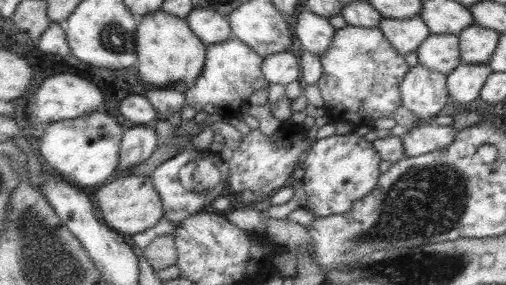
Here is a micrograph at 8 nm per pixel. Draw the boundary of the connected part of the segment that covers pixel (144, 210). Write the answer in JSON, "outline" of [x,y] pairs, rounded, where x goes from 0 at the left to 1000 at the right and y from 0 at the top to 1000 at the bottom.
{"outline":[[[245,614],[229,632],[200,649],[190,684],[190,733],[196,761],[231,814],[263,828],[304,796],[326,758],[318,691],[312,684],[298,618]]]}

